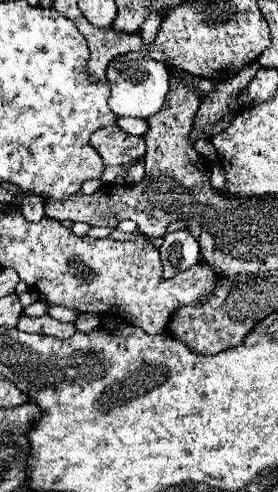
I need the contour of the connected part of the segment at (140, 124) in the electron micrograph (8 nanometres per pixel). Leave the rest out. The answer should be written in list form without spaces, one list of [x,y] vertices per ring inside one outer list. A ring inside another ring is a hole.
[[[118,118],[118,124],[122,130],[134,136],[144,136],[144,132],[148,132],[148,122],[142,118]]]

